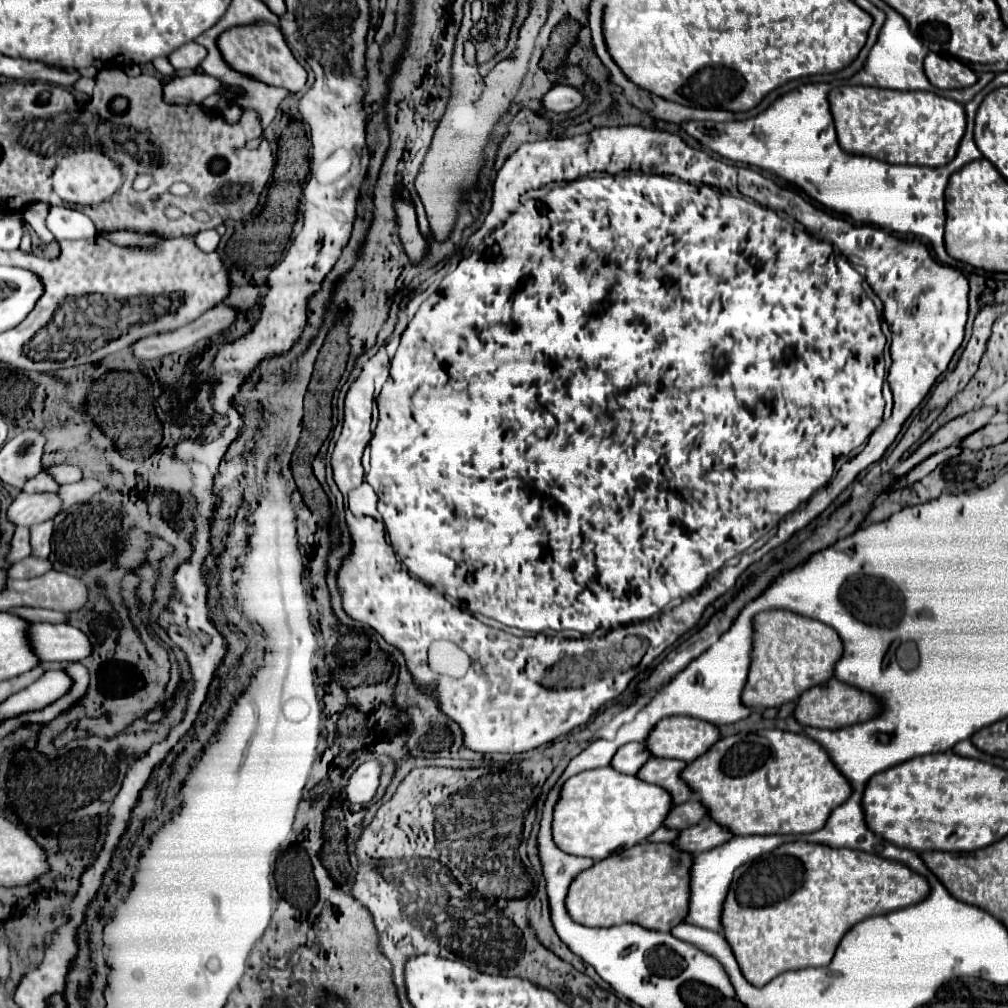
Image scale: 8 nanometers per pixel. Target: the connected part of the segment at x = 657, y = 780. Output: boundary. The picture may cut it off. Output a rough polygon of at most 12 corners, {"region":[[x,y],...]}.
{"region":[[653,757],[637,775],[667,789],[673,803],[693,795],[681,777],[687,763]]}

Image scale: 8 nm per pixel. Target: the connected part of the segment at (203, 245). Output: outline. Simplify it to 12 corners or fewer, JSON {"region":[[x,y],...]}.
{"region":[[215,229],[199,231],[195,245],[205,253],[217,251],[219,233]]}

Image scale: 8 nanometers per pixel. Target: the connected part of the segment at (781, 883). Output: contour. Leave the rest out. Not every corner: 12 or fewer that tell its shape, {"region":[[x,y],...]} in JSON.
{"region":[[793,841],[741,865],[725,937],[757,987],[927,899],[907,865]]}

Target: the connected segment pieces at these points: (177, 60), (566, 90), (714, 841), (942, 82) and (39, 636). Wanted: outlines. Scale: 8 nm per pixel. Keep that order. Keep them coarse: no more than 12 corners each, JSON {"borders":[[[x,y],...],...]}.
{"borders":[[[187,43],[169,55],[175,69],[195,71],[205,57],[203,45]],[[557,85],[543,97],[553,111],[573,111],[585,101],[583,91]],[[707,817],[683,829],[675,845],[697,855],[735,835]],[[925,57],[925,73],[939,89],[969,87],[977,75],[955,57]],[[31,623],[41,661],[83,661],[91,639],[69,623]]]}

